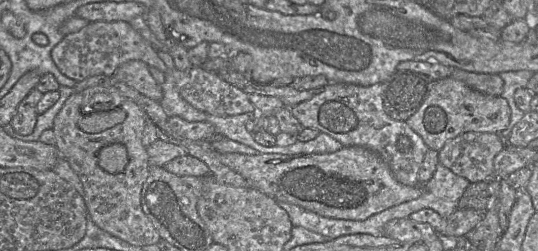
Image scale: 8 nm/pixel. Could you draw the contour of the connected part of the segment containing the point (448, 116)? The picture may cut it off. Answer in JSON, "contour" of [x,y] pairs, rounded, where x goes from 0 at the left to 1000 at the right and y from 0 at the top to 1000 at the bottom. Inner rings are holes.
{"contour":[[[831,307],[807,319],[779,434],[753,486],[805,598],[818,602],[827,570],[864,526],[922,530],[939,518],[948,486],[950,434],[933,382],[913,382]]]}

